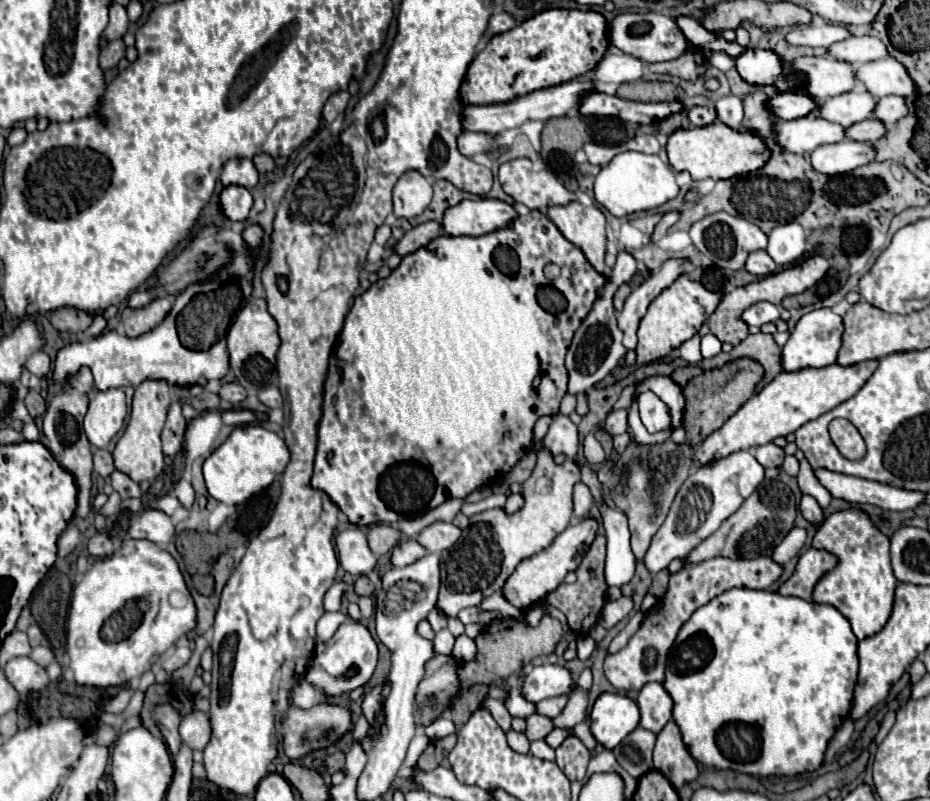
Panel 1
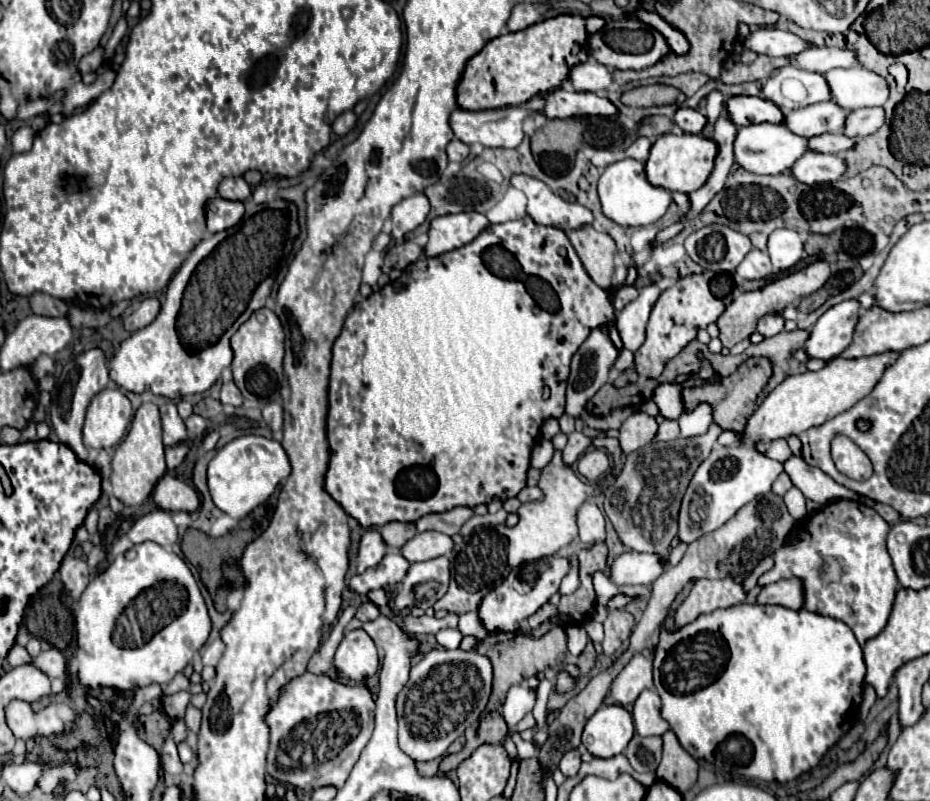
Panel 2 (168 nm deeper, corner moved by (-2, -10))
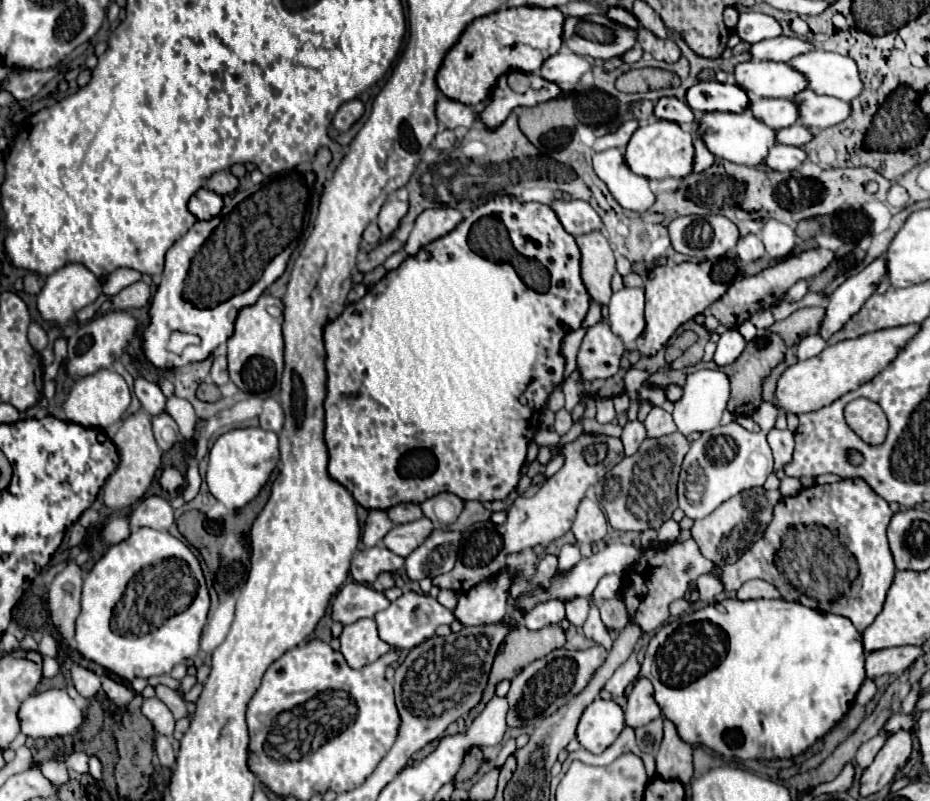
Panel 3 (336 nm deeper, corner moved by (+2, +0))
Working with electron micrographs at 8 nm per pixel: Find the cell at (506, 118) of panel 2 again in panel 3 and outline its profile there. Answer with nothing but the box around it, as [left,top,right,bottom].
[437,94,479,130]

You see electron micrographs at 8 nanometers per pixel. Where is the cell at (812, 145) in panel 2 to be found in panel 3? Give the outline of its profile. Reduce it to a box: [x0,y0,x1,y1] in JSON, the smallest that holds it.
[777,122,813,146]

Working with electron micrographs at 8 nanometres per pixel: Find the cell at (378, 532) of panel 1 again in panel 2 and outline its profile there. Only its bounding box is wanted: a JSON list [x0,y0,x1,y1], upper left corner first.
[379,522,417,548]

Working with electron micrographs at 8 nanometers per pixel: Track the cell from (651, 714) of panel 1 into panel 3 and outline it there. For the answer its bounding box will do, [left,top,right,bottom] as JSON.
[625,678,661,728]

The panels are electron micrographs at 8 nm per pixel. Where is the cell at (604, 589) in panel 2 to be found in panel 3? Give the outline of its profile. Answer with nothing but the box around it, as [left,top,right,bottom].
[571,496,607,556]

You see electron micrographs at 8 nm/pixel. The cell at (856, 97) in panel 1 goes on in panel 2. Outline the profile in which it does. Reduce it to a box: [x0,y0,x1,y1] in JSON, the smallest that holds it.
[783,100,845,138]

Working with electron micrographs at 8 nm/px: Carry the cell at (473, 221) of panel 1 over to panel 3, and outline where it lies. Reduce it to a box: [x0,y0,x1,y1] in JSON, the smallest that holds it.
[405,206,463,256]

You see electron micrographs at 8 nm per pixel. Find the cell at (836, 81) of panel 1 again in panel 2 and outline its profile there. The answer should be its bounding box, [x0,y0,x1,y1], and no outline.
[761,64,829,110]

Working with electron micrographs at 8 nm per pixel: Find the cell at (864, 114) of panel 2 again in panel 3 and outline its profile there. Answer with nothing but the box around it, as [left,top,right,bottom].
[795,90,851,130]

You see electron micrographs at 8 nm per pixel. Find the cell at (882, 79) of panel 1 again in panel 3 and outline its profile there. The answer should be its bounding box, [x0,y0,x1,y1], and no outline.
[791,50,863,102]

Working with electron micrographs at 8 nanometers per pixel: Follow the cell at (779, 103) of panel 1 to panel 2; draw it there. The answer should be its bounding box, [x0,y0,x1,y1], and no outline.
[725,96,781,126]

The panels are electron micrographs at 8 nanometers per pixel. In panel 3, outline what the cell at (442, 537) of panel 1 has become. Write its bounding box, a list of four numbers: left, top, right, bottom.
[383,518,435,556]

